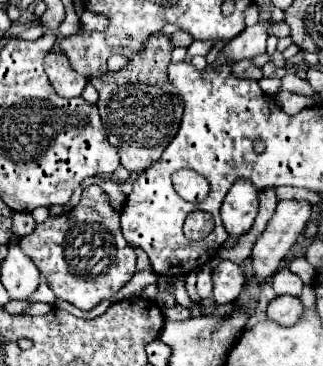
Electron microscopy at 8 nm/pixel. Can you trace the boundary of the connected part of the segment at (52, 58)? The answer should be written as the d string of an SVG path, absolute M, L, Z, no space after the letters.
M49 53L45 59L45 71L47 77L59 97L79 97L87 85L87 79L79 73L75 73L69 67L67 57L59 53Z

